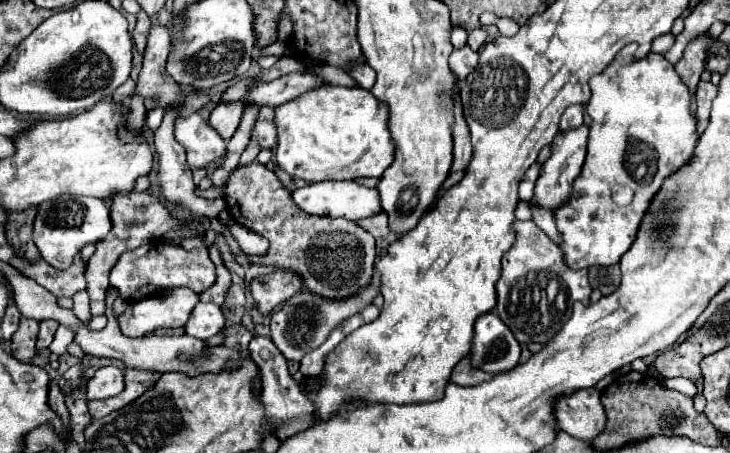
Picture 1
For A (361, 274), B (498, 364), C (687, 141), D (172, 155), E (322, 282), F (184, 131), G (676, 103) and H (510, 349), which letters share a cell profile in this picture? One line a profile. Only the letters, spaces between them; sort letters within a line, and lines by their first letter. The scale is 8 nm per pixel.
A E
B H
C G
D
F

